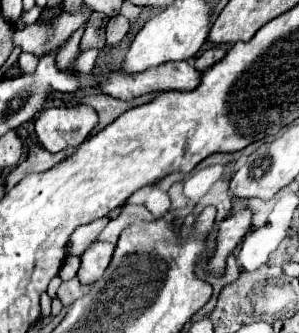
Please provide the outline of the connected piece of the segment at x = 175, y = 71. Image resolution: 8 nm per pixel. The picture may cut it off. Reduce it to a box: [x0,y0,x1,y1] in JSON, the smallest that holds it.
[100,61,202,101]

